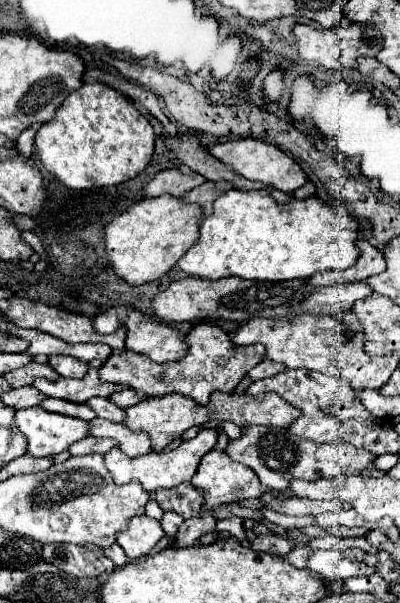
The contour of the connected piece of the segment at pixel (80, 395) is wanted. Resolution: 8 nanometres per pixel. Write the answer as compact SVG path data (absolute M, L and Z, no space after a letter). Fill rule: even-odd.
M90 369L82 379L66 379L60 377L58 381L32 381L32 387L42 391L46 397L58 397L72 403L86 403L92 397L110 397L112 393L124 389L124 385L102 383L98 379L98 369Z

